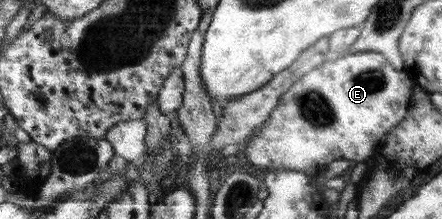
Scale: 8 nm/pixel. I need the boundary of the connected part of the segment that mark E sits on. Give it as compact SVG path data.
M379 52L330 56L280 96L272 114L245 143L246 164L254 170L296 170L314 178L320 177L335 160L366 163L383 137L405 118L412 98L411 85L414 82L405 71L395 70Z

